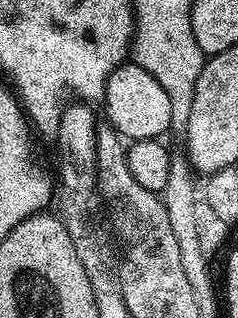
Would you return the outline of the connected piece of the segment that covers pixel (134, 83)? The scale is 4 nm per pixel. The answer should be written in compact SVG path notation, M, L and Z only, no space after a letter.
M134 63L118 65L105 83L101 108L107 112L106 124L114 129L120 137L131 141L144 141L150 137L162 138L171 126L171 104L165 87L157 83L149 71Z

